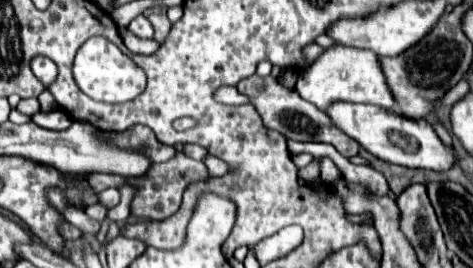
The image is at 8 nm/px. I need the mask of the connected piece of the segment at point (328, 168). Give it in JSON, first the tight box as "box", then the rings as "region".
{"box":[322,158,342,184],"region":[[[322,158],[322,180],[332,184],[332,180],[338,180],[338,176],[342,176],[342,172],[336,168],[336,164],[330,158]]]}

